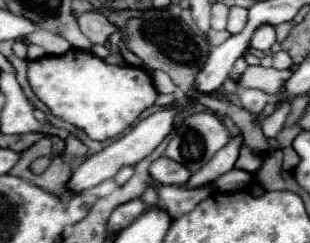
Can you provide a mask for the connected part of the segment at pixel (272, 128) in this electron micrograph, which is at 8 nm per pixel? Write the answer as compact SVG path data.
M281 99L281 101L277 101L277 109L275 109L269 117L265 117L265 119L261 121L261 125L263 125L263 133L265 133L267 137L275 137L275 135L281 131L283 123L285 123L285 119L287 119L287 115L289 115L289 111L291 111L291 103L289 103L289 99Z

